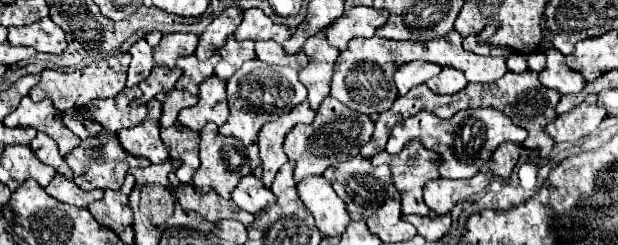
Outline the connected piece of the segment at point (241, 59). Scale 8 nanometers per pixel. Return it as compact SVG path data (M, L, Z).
M229 37L217 53L221 55L221 61L215 67L215 75L223 81L227 81L245 61L255 59L253 41L235 41L233 37Z

